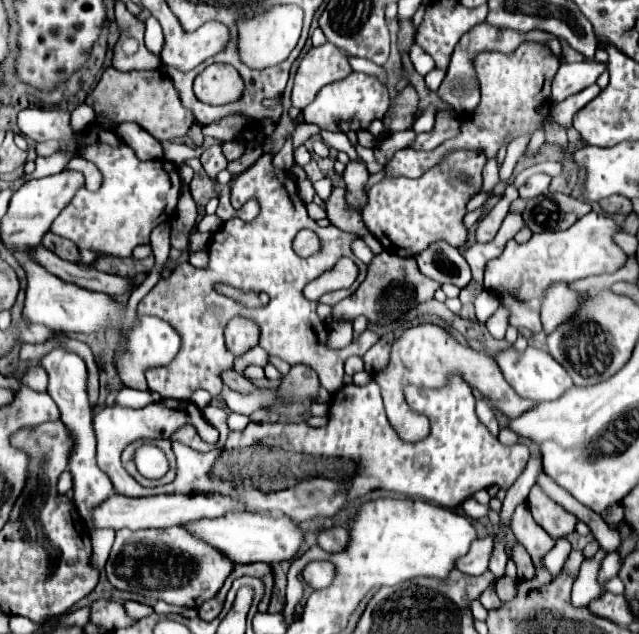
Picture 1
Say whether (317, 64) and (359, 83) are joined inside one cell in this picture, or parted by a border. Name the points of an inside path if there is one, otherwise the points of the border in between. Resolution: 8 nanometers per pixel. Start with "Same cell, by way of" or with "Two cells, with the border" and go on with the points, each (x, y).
Two cells, with the border (302, 111), (313, 102), (319, 87), (343, 80), (343, 78), (350, 76), (352, 71)

